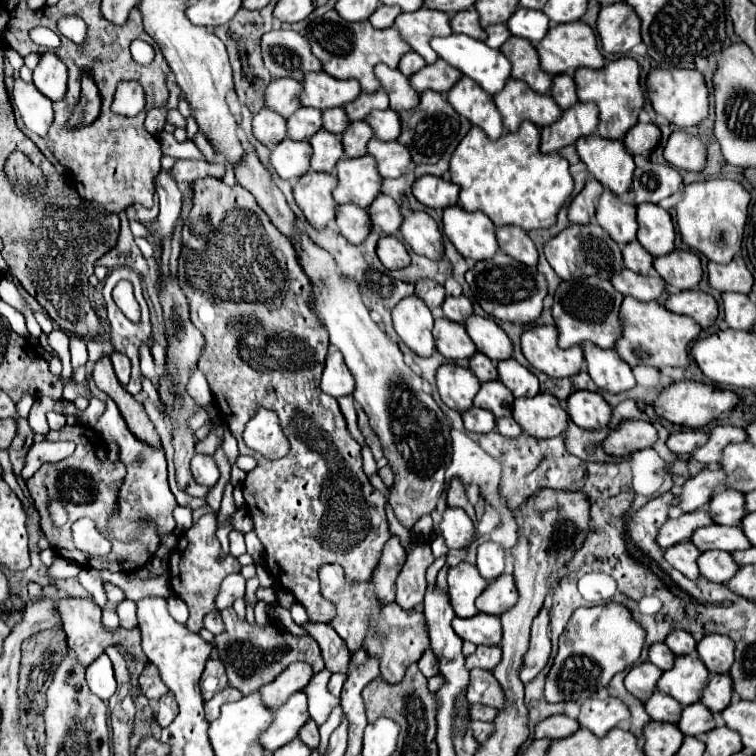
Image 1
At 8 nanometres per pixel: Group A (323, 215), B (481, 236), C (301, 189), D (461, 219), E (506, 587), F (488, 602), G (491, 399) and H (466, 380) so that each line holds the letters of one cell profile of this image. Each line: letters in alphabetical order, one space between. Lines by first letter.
A C
B D
E F
G
H

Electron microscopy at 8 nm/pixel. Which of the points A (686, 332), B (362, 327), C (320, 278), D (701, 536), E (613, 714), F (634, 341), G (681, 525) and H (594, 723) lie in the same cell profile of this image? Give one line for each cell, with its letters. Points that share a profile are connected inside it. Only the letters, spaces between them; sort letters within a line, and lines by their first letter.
A F
B C
D
E H
G

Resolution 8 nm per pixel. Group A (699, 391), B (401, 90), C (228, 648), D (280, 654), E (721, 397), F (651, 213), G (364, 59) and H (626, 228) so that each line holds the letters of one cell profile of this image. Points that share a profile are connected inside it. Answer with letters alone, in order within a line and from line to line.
A E
B
C D
F
G
H

